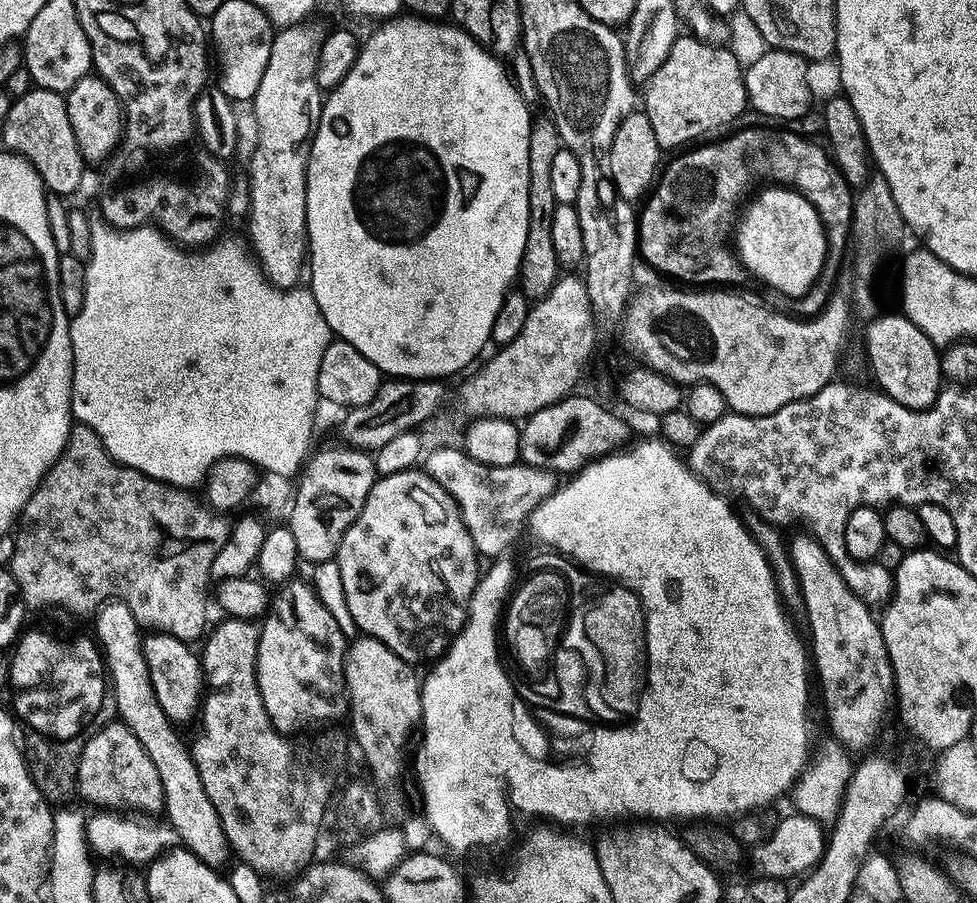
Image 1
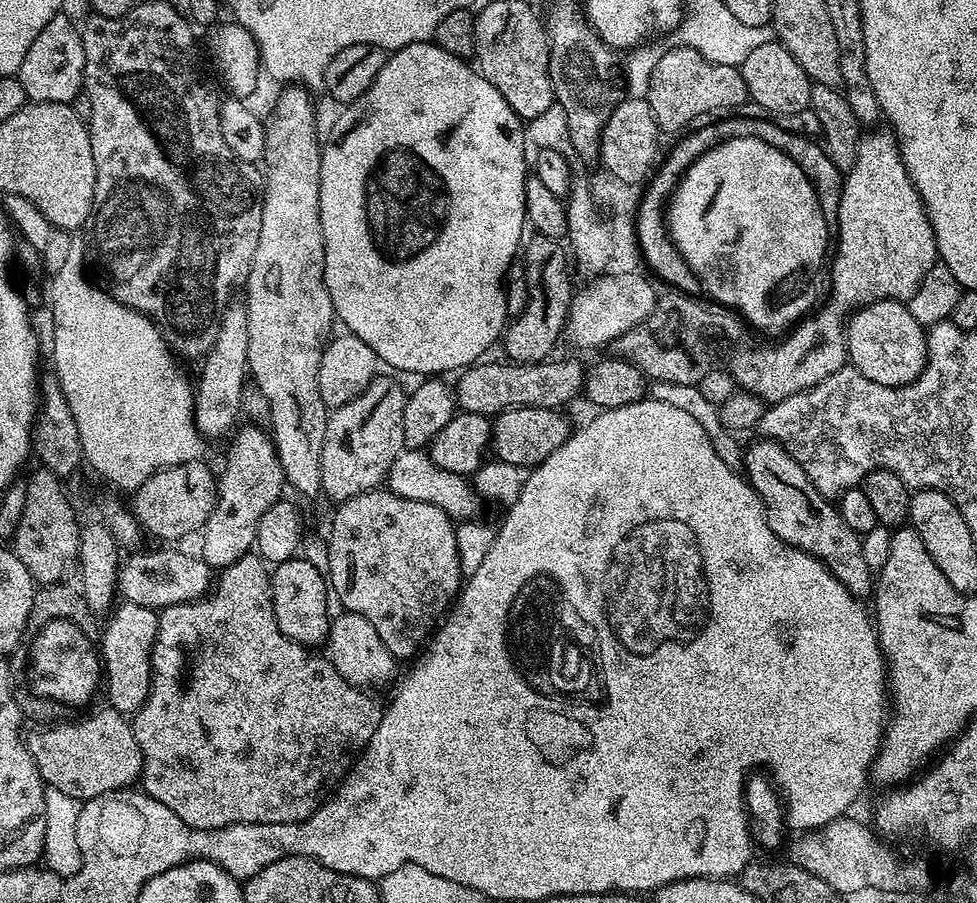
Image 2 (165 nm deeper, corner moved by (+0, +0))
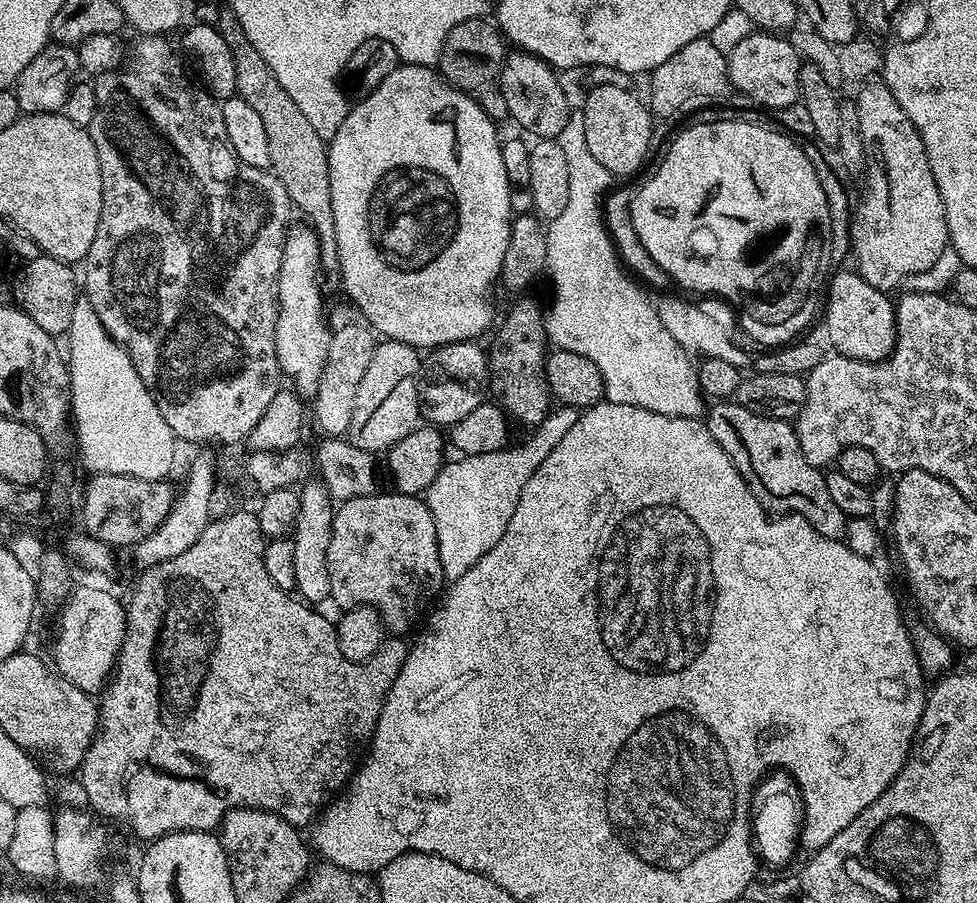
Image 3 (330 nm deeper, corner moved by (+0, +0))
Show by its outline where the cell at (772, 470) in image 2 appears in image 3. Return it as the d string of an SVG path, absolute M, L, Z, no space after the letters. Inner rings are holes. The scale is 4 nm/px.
M716 402L707 409L706 423L714 442L726 450L730 462L734 462L738 474L742 474L754 498L758 498L765 510L801 516L818 534L843 540L849 517L838 510L830 490L826 490L825 473L806 462L795 427L788 420L751 413L737 402Z

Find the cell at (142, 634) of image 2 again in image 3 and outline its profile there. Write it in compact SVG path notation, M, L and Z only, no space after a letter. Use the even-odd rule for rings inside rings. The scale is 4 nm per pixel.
M76 586L58 614L60 621L56 624L56 645L52 648L52 656L56 659L55 671L66 682L78 686L78 690L89 694L103 693L113 675L124 641L124 631L128 625L125 605L104 588Z

